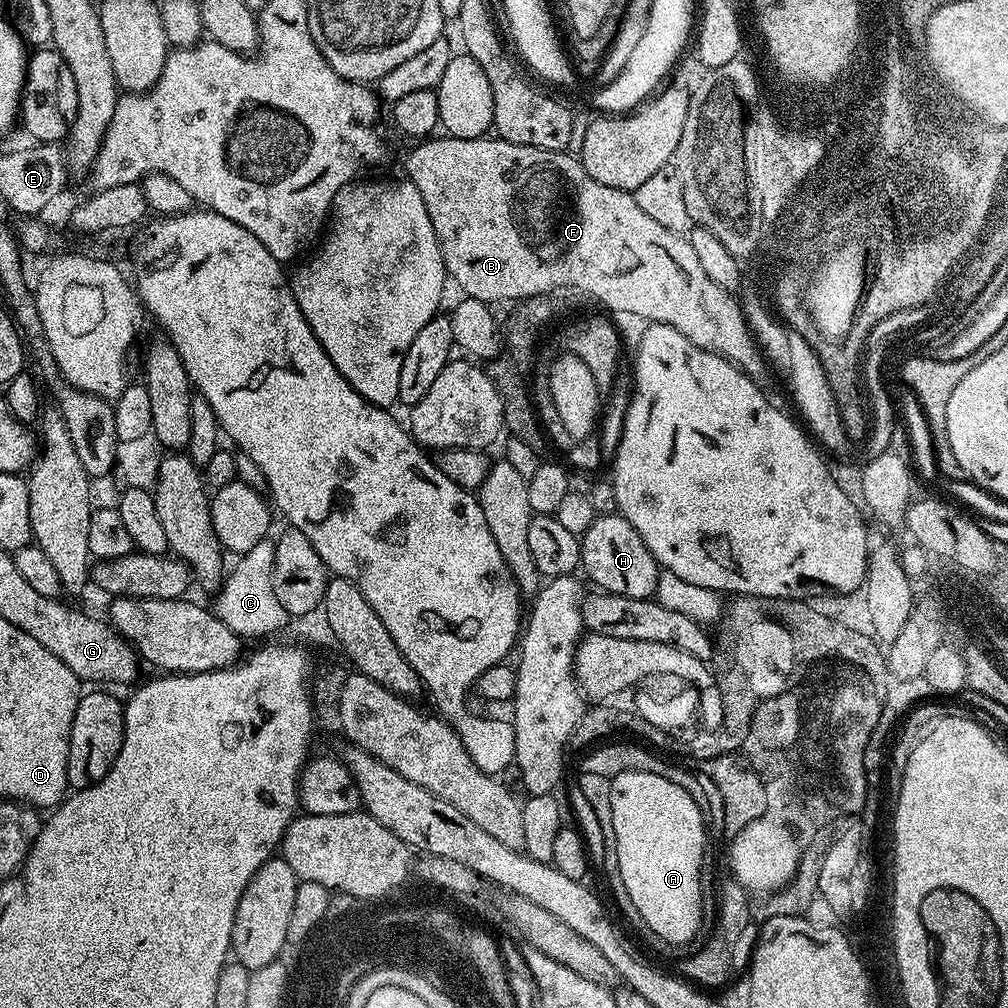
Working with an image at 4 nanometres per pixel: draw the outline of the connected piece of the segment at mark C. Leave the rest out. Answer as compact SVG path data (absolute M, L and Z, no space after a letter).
M264 539L254 546L254 550L243 553L239 557L236 569L225 575L218 591L215 593L216 605L214 611L216 617L230 630L234 630L237 636L260 636L263 632L276 632L284 623L290 620L286 610L278 602L274 594L274 581L272 581L272 567L275 562L275 546L271 539Z

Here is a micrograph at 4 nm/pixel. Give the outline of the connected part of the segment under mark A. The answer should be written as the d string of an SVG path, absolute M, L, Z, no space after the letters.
M617 772L611 777L610 806L612 807L612 840L614 841L614 851L616 853L616 867L622 874L622 882L626 886L626 894L630 894L630 902L634 902L634 910L636 911L639 923L650 926L650 930L672 945L678 945L690 942L700 930L702 922L702 904L703 895L700 893L700 867L702 866L703 850L706 847L704 841L704 827L706 821L700 812L700 808L694 802L694 798L690 794L686 794L686 790L682 790L682 786L674 786L674 782L670 782L666 778L658 778L658 774L650 774L649 772Z

